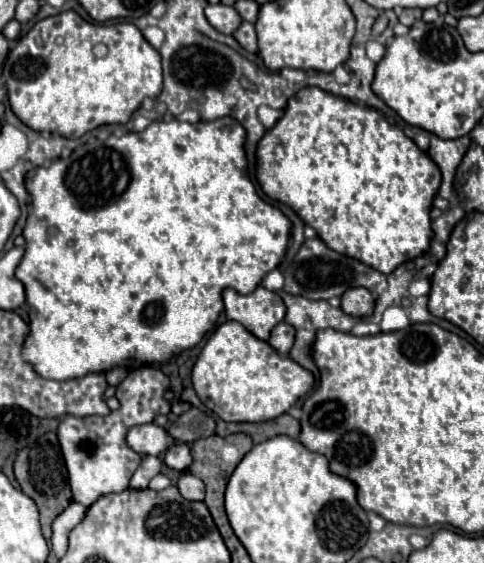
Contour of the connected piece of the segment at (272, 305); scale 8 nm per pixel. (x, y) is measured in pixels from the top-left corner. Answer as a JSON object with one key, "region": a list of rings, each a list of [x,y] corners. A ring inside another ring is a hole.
{"region":[[[262,285],[248,295],[238,295],[238,291],[226,289],[224,305],[228,319],[242,323],[250,333],[264,341],[270,337],[272,327],[284,321],[286,315],[286,305],[280,295],[264,289]]]}

